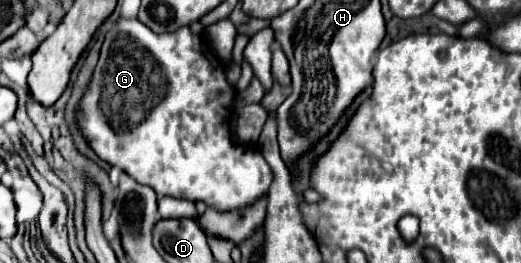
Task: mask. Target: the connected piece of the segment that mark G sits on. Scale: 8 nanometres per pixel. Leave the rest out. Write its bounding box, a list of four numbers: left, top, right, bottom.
[81,18,271,210]

